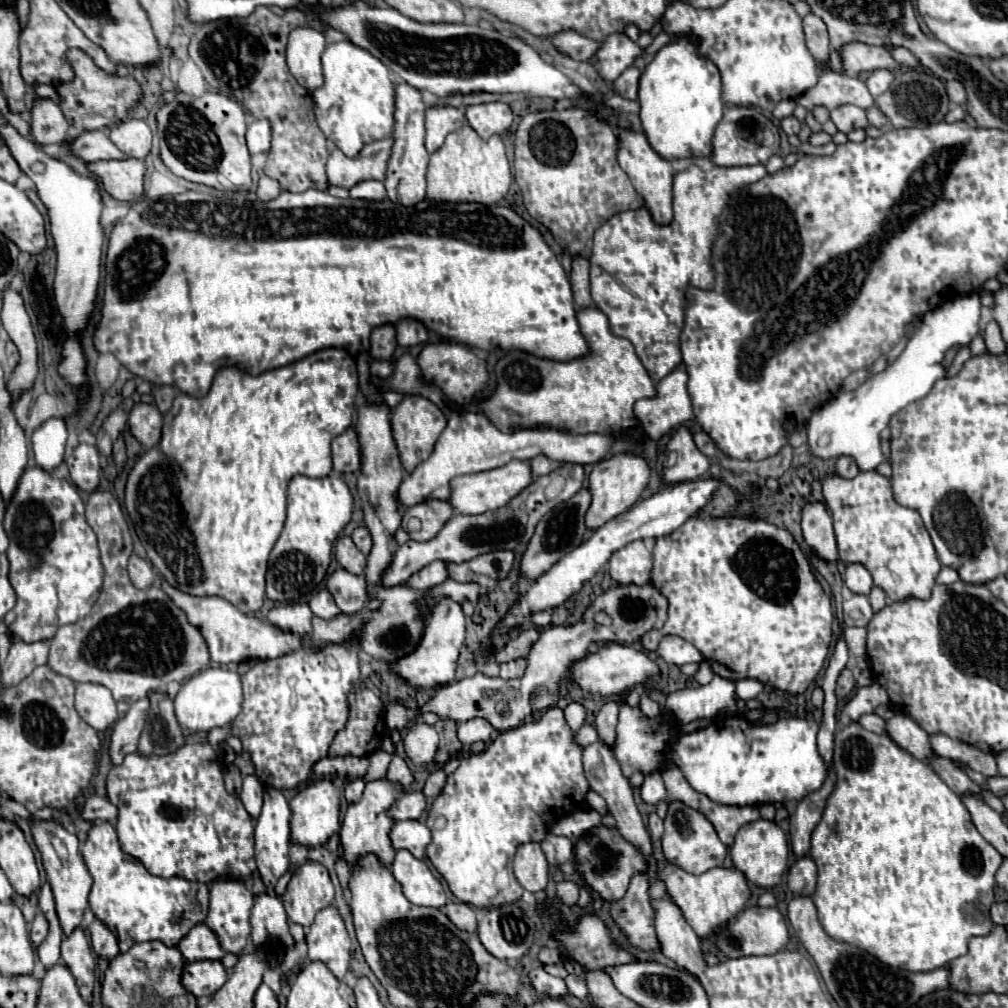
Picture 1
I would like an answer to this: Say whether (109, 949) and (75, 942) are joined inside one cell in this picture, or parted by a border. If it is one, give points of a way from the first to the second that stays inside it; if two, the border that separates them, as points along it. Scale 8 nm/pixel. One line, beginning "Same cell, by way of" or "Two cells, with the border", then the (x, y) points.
Two cells, with the border (87, 931), (89, 940), (91, 942), (91, 948), (93, 948), (93, 952), (95, 952), (97, 958)

